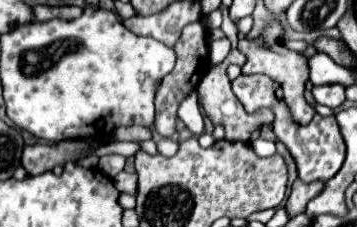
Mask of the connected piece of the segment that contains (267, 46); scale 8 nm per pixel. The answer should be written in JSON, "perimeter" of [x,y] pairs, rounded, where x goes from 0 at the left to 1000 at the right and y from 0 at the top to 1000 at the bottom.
{"perimeter":[[[754,97],[742,115],[742,132],[731,141],[731,159],[720,159],[709,176],[703,167],[669,176],[664,211],[692,256],[692,273],[681,282],[675,317],[681,326],[720,326],[720,317],[731,317],[731,326],[748,326],[759,352],[770,352],[793,388],[793,432],[810,458],[810,485],[815,485],[821,520],[838,546],[860,546],[882,511],[882,485],[871,467],[860,467],[860,441],[854,441],[854,370],[866,361],[866,256],[849,229],[798,211],[787,194],[787,159],[793,159],[787,97]]]}

